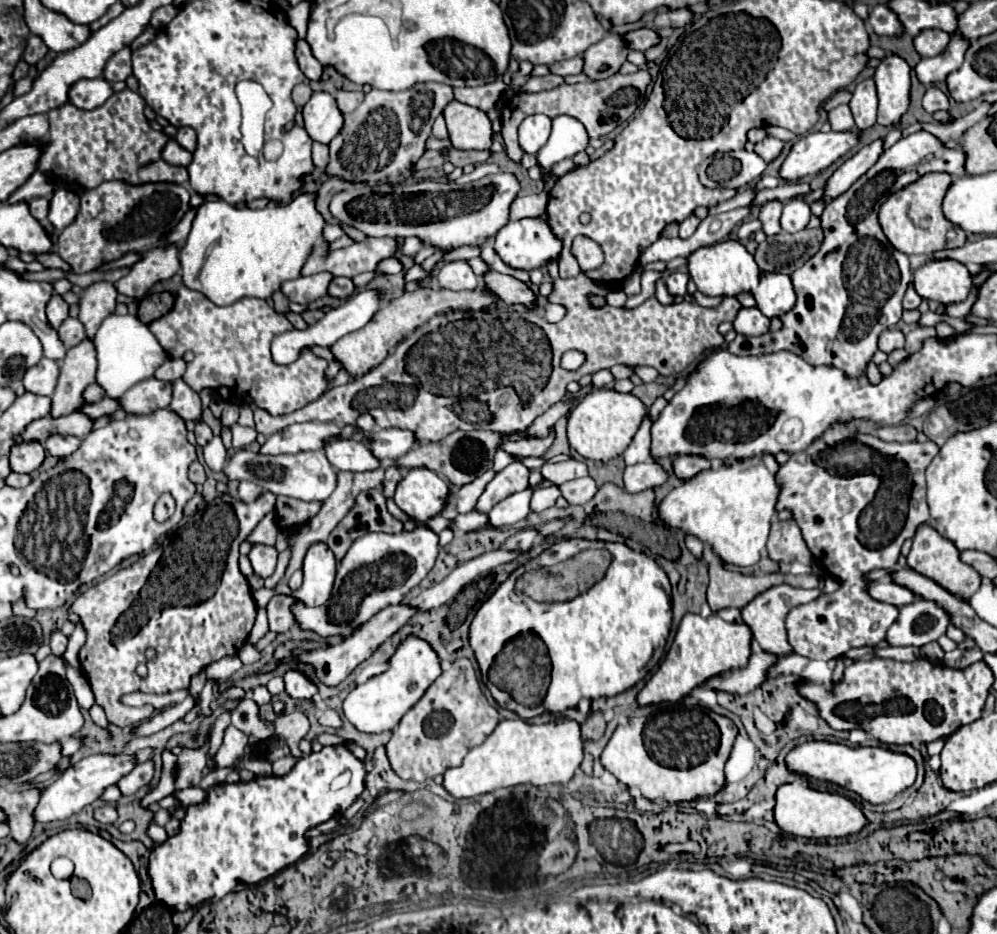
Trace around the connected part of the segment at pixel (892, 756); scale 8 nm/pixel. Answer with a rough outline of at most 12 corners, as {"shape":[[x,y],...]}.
{"shape":[[804,742],[786,764],[840,784],[870,804],[916,780],[890,748]]}

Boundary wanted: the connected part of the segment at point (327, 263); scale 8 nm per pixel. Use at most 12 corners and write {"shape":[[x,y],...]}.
{"shape":[[394,240],[354,242],[328,252],[318,244],[302,274],[374,272],[396,252]]}

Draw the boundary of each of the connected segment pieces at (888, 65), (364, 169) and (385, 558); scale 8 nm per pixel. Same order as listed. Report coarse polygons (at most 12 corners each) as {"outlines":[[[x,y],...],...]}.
{"outlines":[[[880,62],[878,124],[892,126],[910,106],[910,66]],[[452,86],[372,88],[326,172],[406,182]],[[366,532],[302,628],[350,636],[432,570],[438,534]]]}

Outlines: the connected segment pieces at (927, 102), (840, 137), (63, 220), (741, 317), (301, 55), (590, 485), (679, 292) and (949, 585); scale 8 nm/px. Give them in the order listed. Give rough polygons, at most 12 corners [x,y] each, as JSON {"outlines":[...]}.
{"outlines":[[[934,84],[924,94],[924,110],[948,110],[948,96]],[[862,130],[800,138],[780,168],[798,182],[832,166],[860,142]],[[54,190],[48,220],[60,232],[78,214],[80,196]],[[740,308],[732,324],[738,334],[760,336],[770,320],[754,308]],[[296,40],[296,60],[310,80],[320,80],[322,64],[310,46]],[[594,478],[564,482],[560,492],[568,504],[586,504],[598,492]],[[682,272],[666,276],[672,296],[686,296],[690,276]],[[920,524],[908,566],[970,598],[980,574],[956,544]]]}

